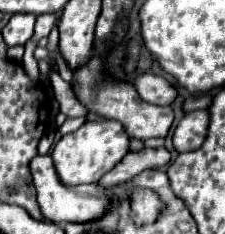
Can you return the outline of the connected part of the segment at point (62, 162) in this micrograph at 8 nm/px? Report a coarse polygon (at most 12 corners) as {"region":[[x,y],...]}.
{"region":[[111,119],[85,121],[51,153],[65,185],[99,181],[131,151]]}

